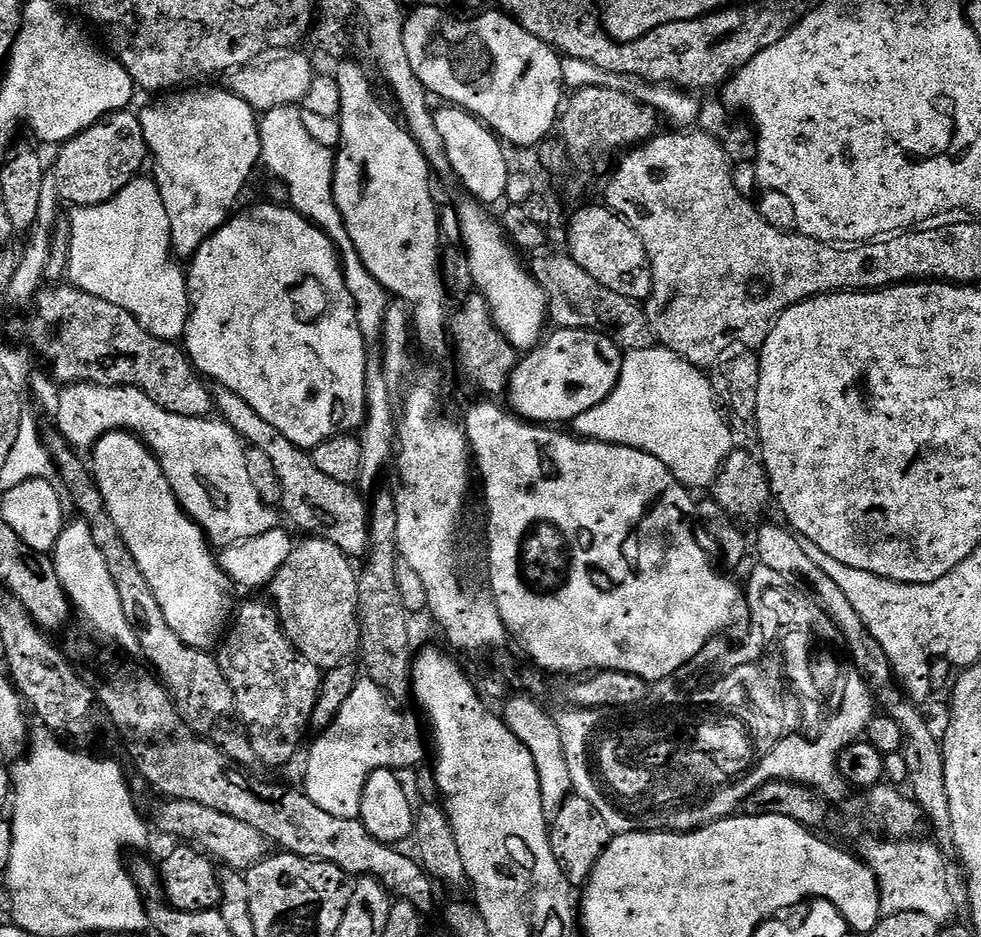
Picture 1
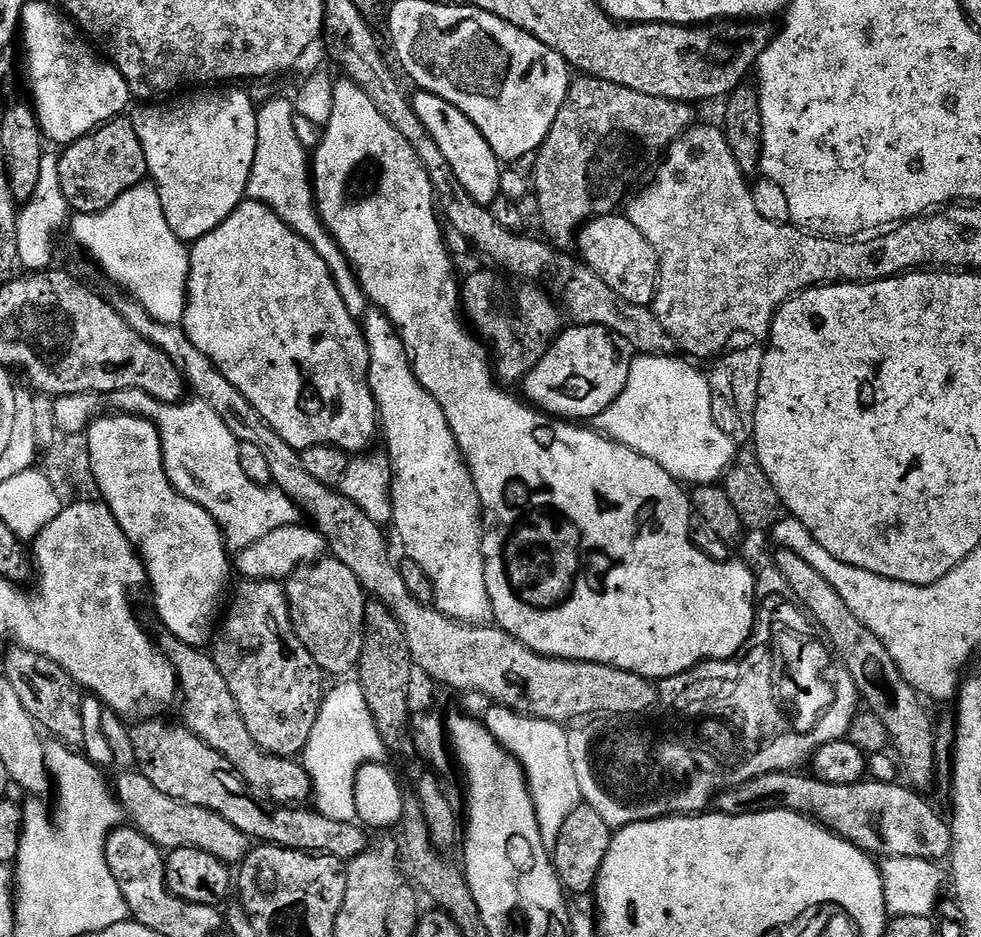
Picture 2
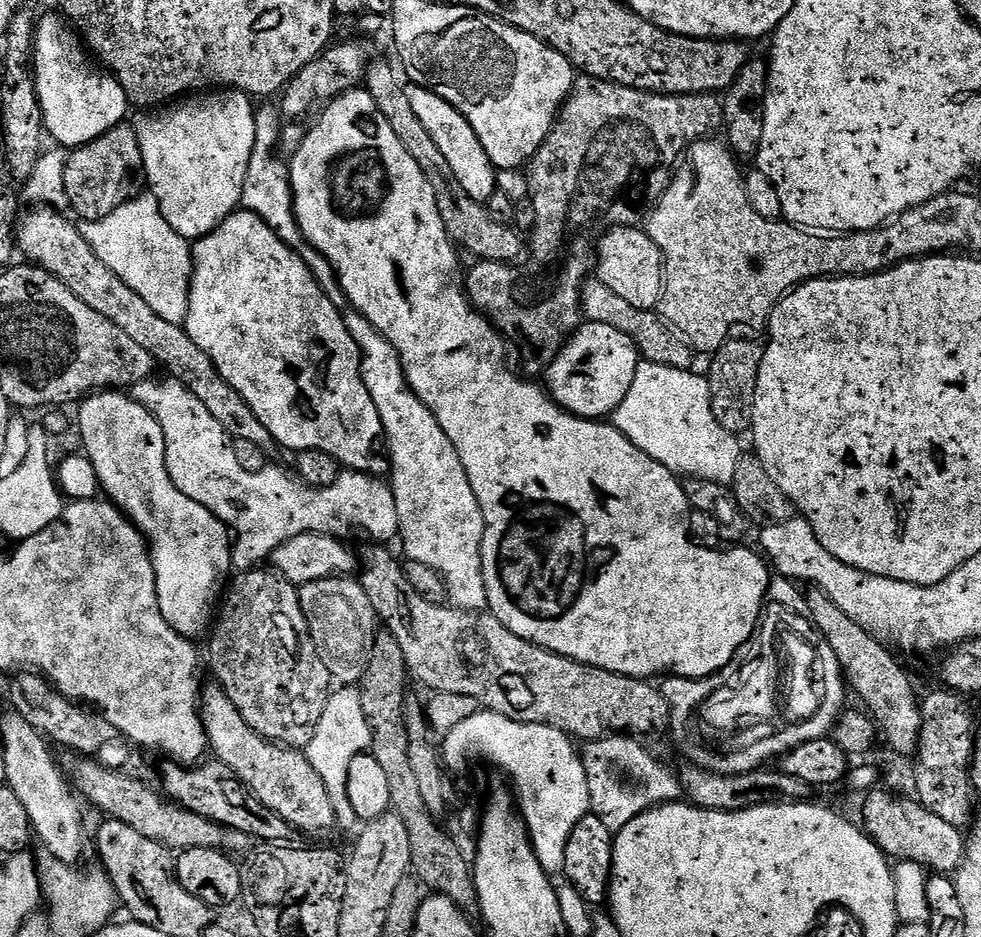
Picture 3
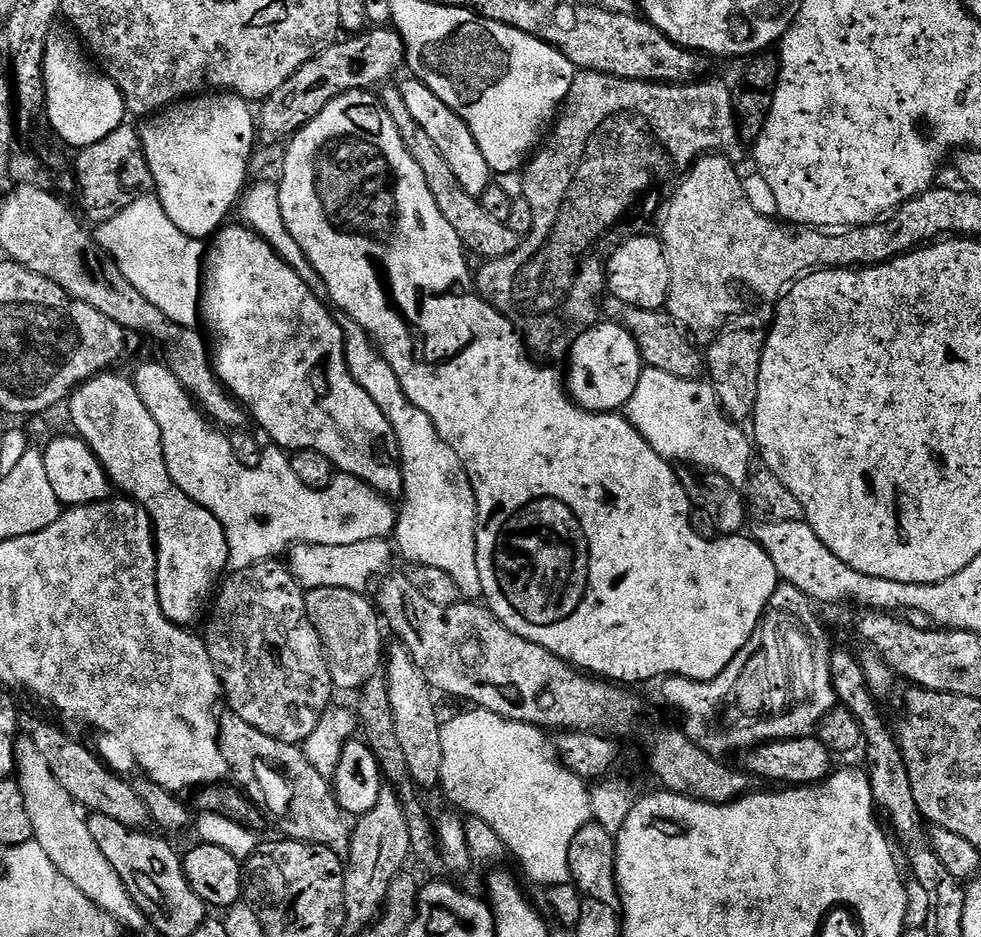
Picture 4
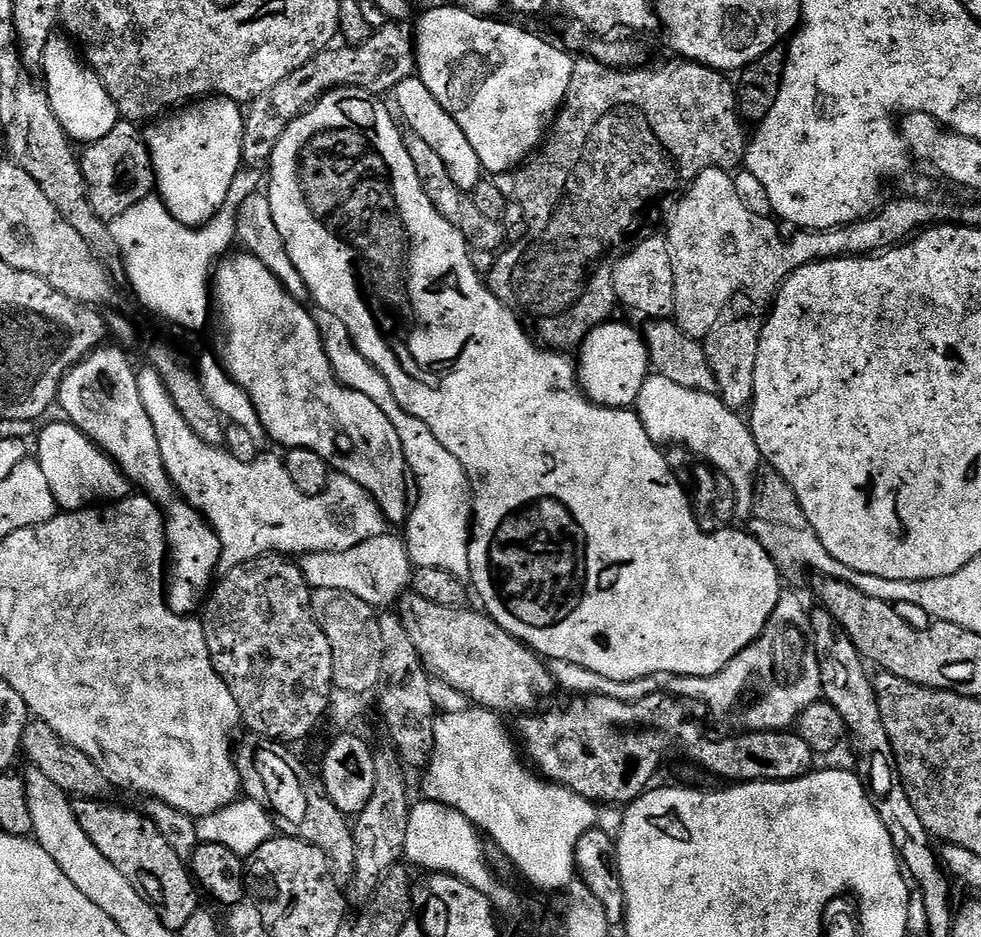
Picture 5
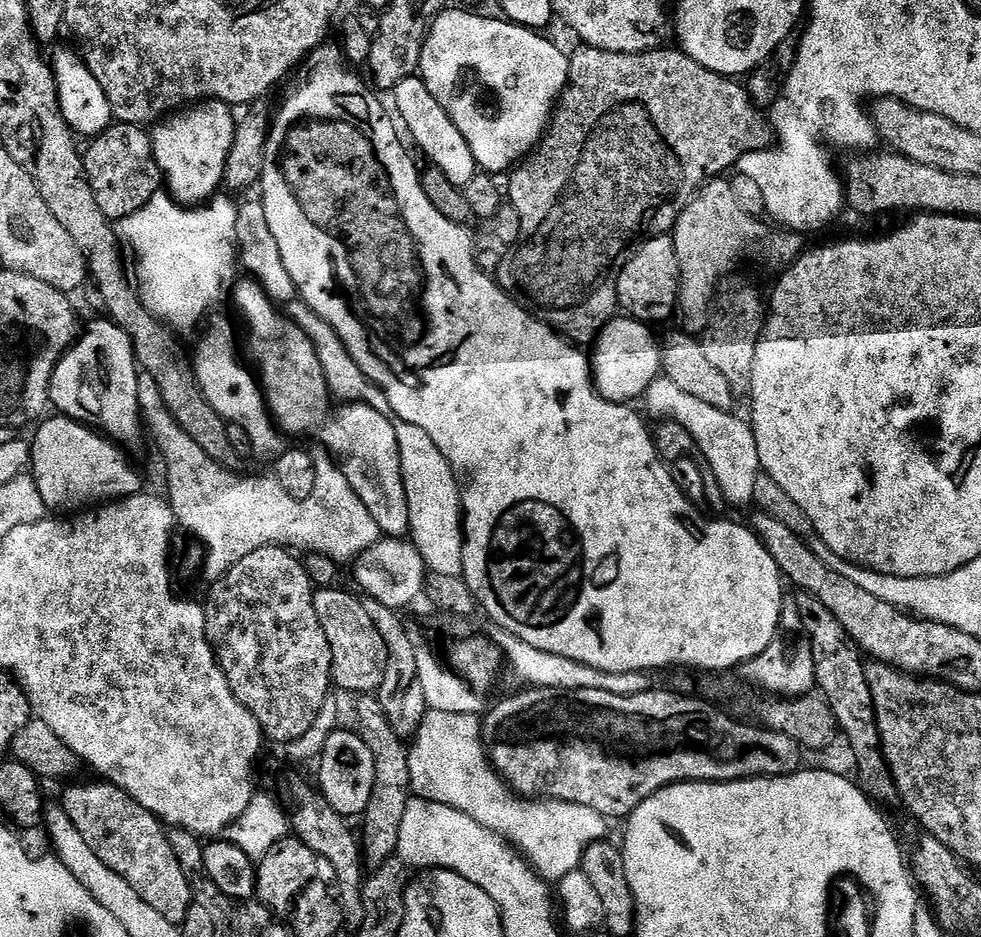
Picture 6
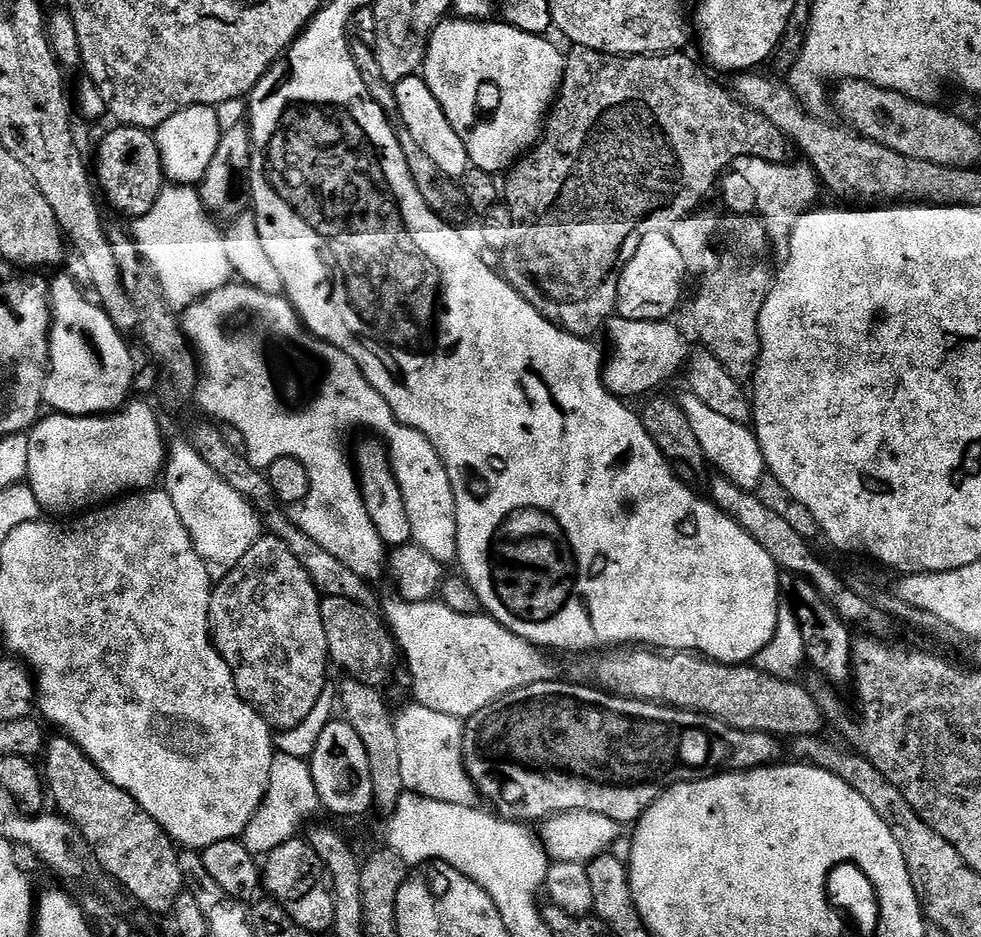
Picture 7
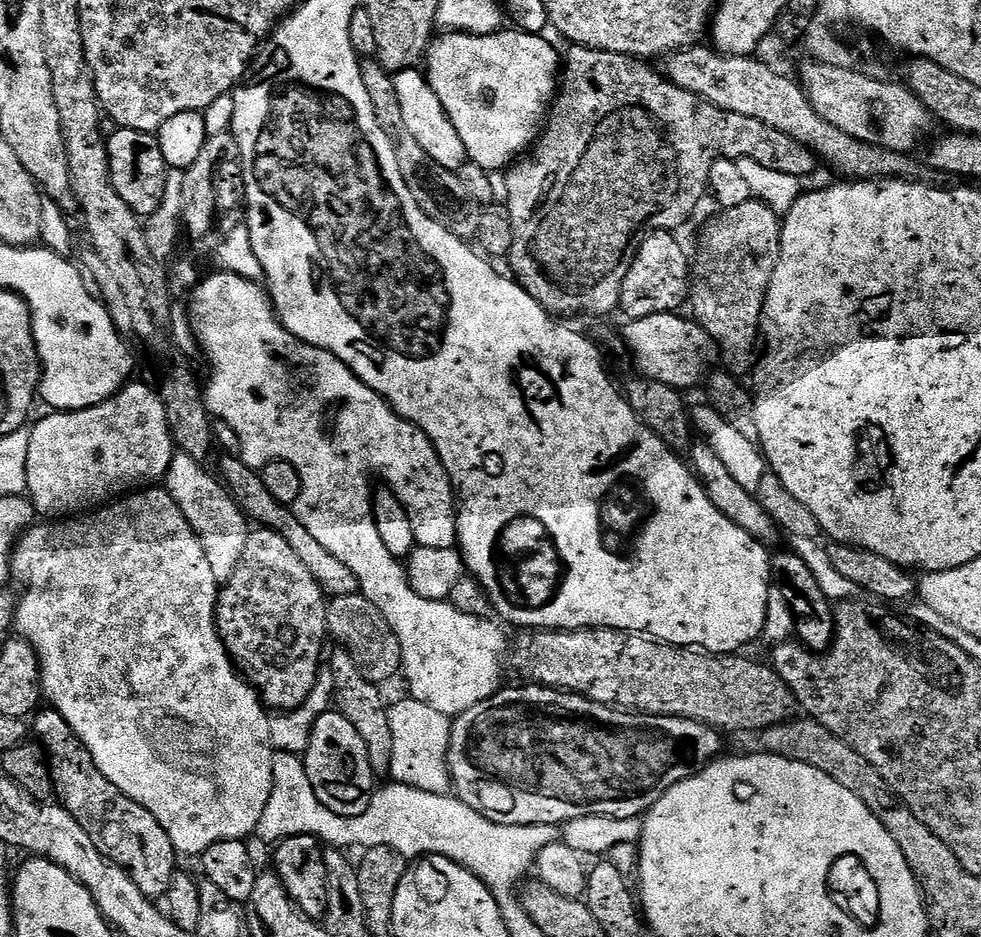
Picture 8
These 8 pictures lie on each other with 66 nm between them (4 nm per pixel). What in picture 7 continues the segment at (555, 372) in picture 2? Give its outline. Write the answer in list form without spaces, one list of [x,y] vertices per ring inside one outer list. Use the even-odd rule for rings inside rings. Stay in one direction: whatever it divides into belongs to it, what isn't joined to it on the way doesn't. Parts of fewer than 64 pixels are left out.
[[[616,318],[607,325],[606,333],[607,332],[609,338],[612,339],[612,357],[610,357],[609,360],[607,357],[606,363],[603,365],[602,368],[604,385],[607,386],[609,390],[614,393],[614,395],[621,398],[629,398],[628,396],[640,396],[643,394],[643,392],[646,392],[645,394],[651,393],[653,390],[656,390],[651,390],[651,388],[658,387],[659,384],[663,382],[663,380],[668,380],[671,378],[671,376],[678,375],[679,372],[681,375],[682,369],[685,367],[686,361],[689,359],[690,356],[690,347],[688,348],[687,342],[684,341],[683,334],[680,333],[679,330],[676,329],[674,325],[672,325],[672,322],[669,322],[668,320],[647,320],[646,322],[638,322],[637,320],[621,320],[619,318]]]

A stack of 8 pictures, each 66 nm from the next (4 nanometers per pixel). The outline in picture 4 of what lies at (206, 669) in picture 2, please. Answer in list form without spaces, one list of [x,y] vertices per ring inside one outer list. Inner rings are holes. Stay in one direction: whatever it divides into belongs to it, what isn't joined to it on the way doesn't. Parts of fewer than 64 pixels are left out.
[[[228,710],[220,717],[220,749],[226,758],[231,779],[245,796],[281,828],[290,840],[326,846],[341,858],[347,857],[352,841],[352,828],[336,801],[329,777],[318,774],[304,757],[303,747],[270,738],[262,730],[254,730],[242,718]]]

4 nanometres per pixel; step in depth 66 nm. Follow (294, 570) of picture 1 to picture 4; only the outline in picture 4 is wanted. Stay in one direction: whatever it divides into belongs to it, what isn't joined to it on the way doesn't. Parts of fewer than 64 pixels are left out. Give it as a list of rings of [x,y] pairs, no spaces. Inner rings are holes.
[[[337,588],[307,589],[304,601],[306,614],[314,630],[318,630],[318,638],[324,647],[333,685],[337,689],[363,688],[365,682],[381,669],[382,653],[386,648],[386,639],[380,633],[382,620],[373,601],[359,592]]]

